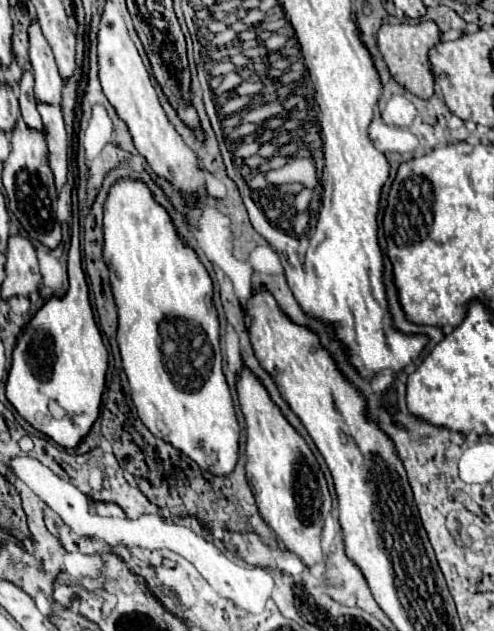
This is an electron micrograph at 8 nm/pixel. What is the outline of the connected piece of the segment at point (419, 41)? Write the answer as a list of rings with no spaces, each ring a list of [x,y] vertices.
[[[423,21],[419,25],[407,25],[407,23],[399,23],[399,25],[391,25],[385,23],[381,25],[379,33],[377,33],[377,43],[379,43],[379,51],[383,53],[383,59],[391,71],[391,75],[405,85],[407,91],[415,93],[421,99],[429,99],[433,95],[433,85],[435,85],[435,75],[431,71],[431,63],[429,63],[429,49],[433,45],[439,43],[441,31],[437,27],[437,23],[433,21]]]

